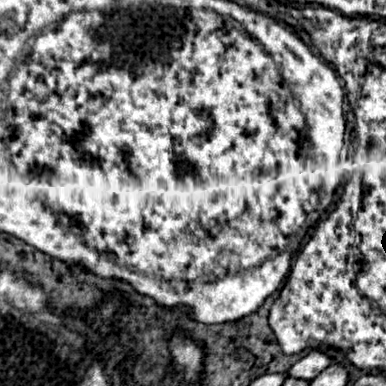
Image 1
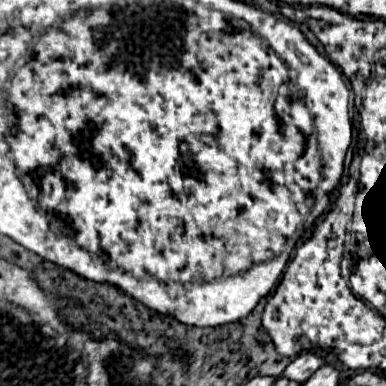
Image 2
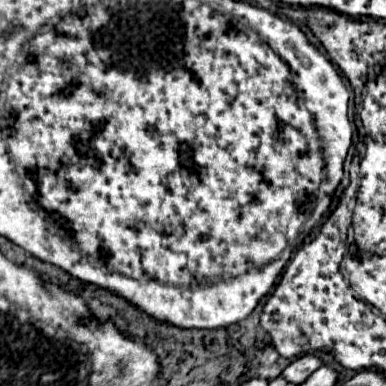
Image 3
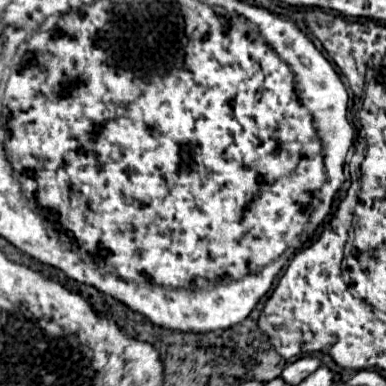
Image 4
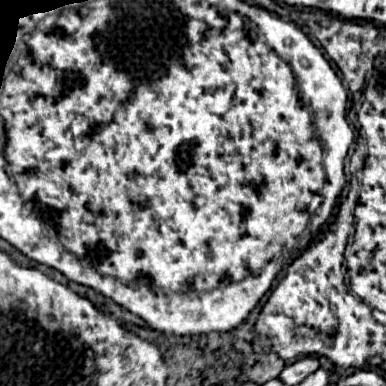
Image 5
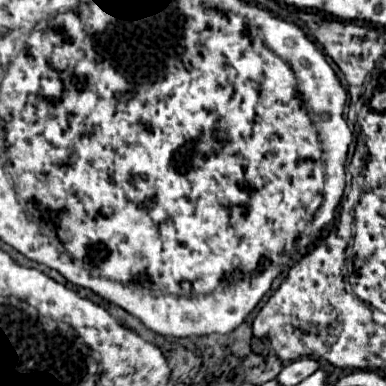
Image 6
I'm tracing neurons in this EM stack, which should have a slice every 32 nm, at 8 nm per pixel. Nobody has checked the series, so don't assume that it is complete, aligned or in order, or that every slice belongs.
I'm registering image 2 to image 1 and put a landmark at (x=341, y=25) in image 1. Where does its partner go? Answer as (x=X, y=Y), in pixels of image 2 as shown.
(x=346, y=25)

